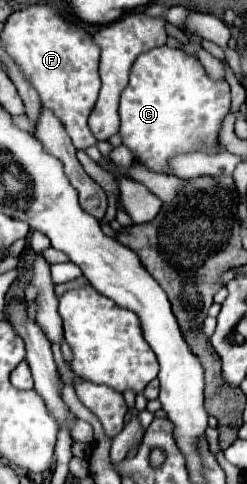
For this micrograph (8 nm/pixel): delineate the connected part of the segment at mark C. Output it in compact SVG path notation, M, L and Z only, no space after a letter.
M158 46L138 56L130 70L130 82L120 96L122 126L118 134L138 164L162 174L172 156L222 152L218 132L228 112L230 84L226 80L212 80L200 60L184 50Z

